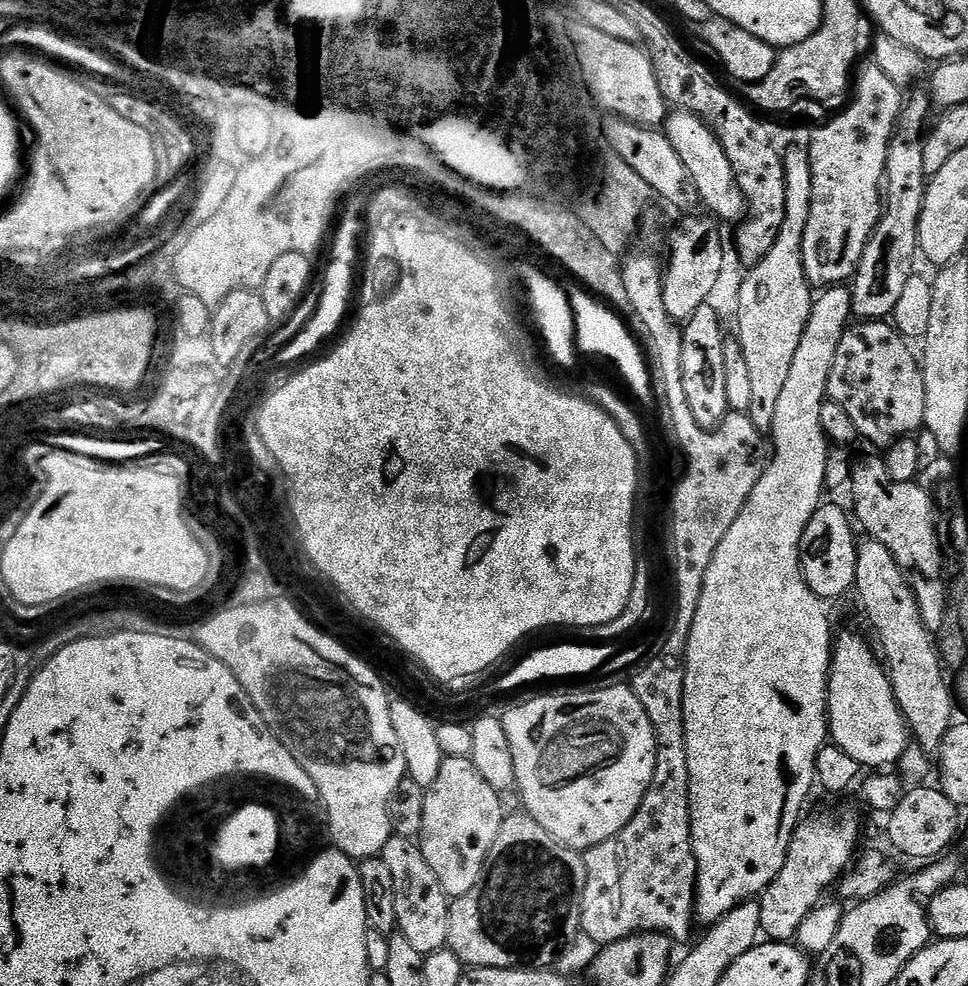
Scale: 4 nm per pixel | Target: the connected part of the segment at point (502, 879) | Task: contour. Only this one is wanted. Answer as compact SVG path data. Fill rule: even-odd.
M527 814L520 816L505 815L502 826L498 830L498 838L488 855L487 867L480 878L480 883L474 886L464 896L452 900L452 913L450 914L450 934L447 947L460 959L461 964L468 968L531 968L533 966L548 966L556 962L575 940L582 929L580 927L580 911L582 910L582 894L586 890L586 866L583 855L577 849L566 846L546 830L535 818Z

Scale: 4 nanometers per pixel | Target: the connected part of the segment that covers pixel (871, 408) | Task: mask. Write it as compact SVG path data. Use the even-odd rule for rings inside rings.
M866 320L853 323L842 334L842 342L838 342L838 350L834 354L834 362L828 379L827 399L833 404L842 406L846 414L850 414L850 422L854 422L857 433L864 436L872 444L891 445L893 442L911 437L912 432L924 428L926 414L926 386L921 361L912 353L913 345L896 331L891 323L882 320Z

